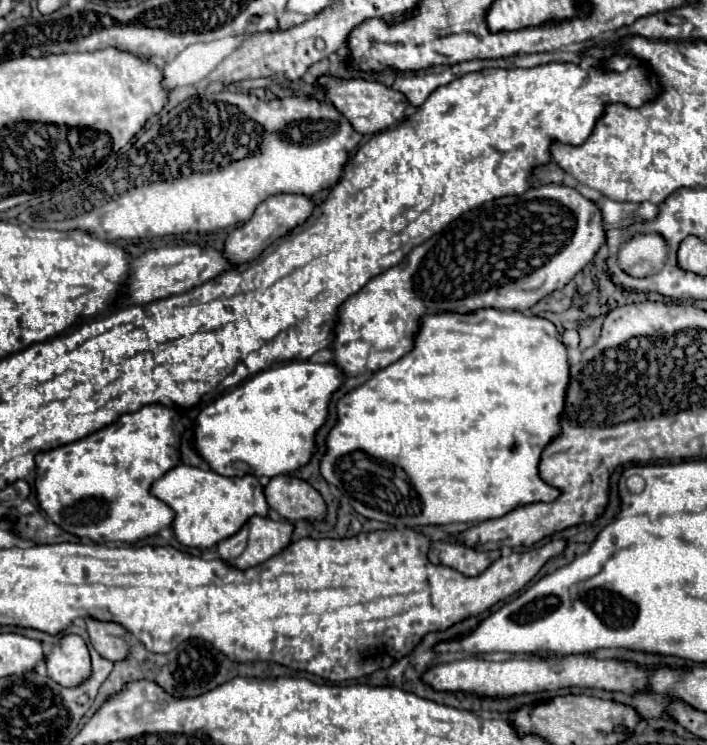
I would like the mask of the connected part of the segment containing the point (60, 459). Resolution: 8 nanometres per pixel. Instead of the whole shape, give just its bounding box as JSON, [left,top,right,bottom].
[36,405,190,543]

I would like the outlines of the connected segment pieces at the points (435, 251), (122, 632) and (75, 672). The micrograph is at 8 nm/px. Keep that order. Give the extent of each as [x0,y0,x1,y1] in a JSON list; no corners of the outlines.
[[330,183,606,377],[86,617,130,661],[44,635,90,685]]

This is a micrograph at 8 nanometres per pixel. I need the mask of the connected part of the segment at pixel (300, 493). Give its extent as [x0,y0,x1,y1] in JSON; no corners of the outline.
[264,475,326,521]

